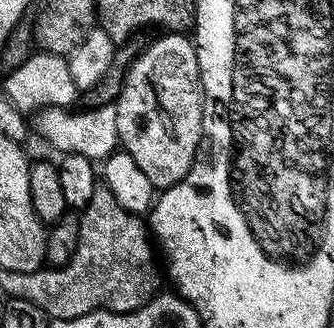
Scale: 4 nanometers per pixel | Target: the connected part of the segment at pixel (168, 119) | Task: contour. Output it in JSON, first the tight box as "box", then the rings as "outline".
{"box":[116,32,206,191],"outline":[[[166,32],[154,43],[147,45],[142,55],[130,65],[126,71],[124,88],[116,103],[116,132],[121,149],[136,164],[140,164],[140,172],[148,176],[148,180],[159,191],[175,186],[188,176],[198,155],[198,145],[202,139],[202,117],[206,94],[202,91],[202,73],[198,67],[198,51],[191,39],[182,32]]]}

